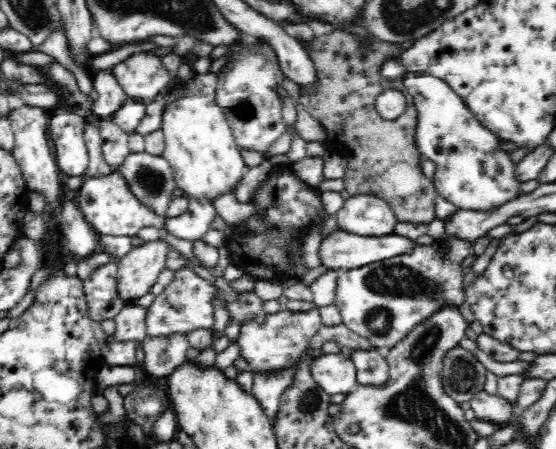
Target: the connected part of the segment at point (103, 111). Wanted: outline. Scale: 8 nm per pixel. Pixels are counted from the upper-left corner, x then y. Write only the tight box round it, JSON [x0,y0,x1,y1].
[88,70,128,121]

